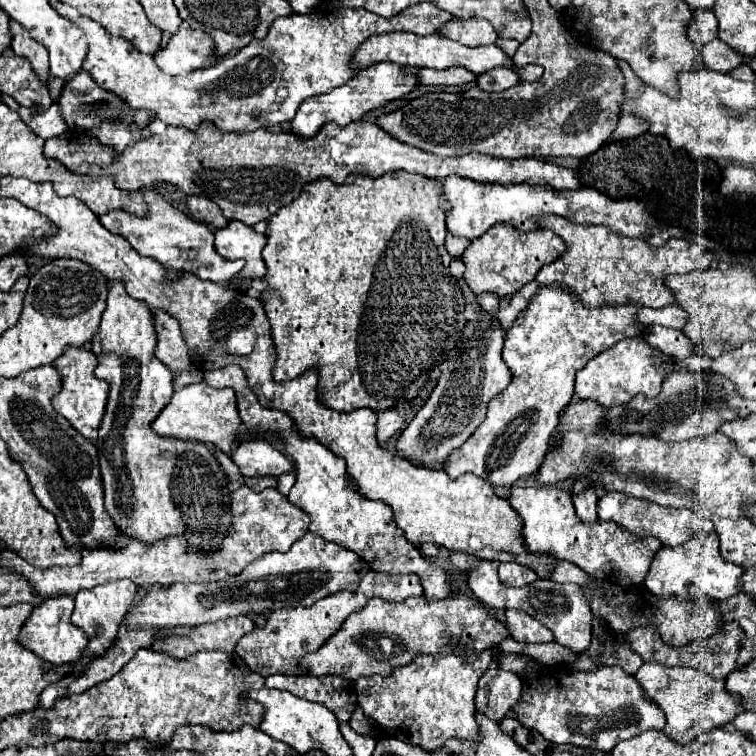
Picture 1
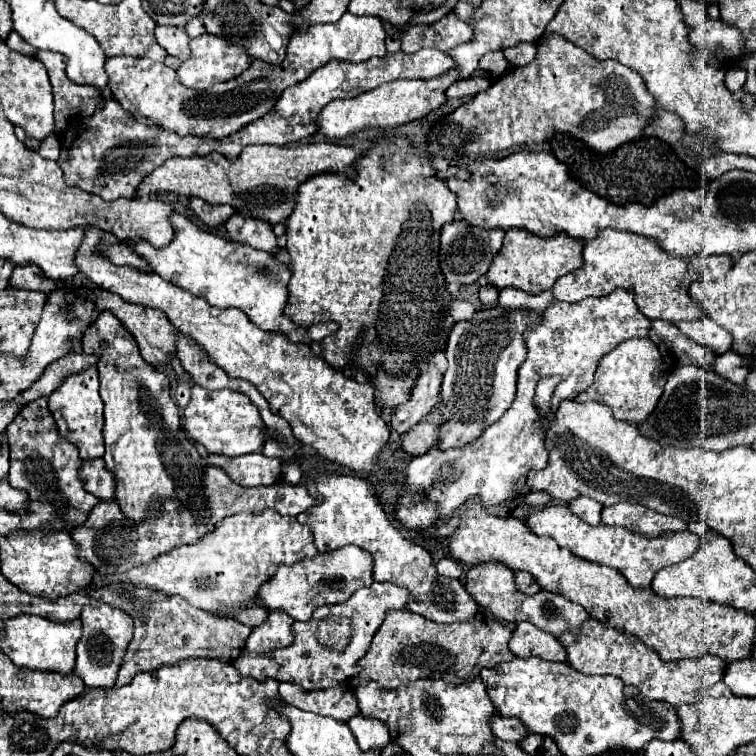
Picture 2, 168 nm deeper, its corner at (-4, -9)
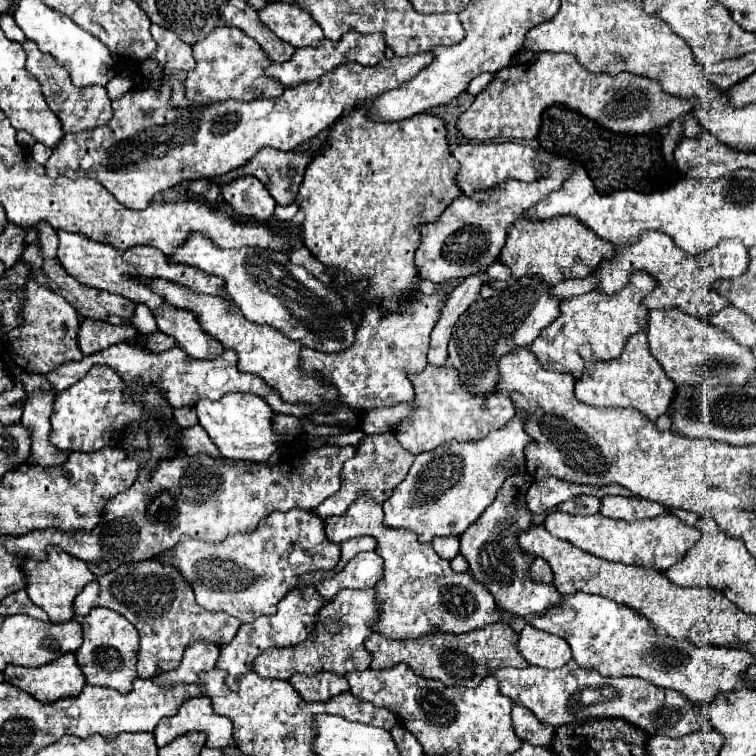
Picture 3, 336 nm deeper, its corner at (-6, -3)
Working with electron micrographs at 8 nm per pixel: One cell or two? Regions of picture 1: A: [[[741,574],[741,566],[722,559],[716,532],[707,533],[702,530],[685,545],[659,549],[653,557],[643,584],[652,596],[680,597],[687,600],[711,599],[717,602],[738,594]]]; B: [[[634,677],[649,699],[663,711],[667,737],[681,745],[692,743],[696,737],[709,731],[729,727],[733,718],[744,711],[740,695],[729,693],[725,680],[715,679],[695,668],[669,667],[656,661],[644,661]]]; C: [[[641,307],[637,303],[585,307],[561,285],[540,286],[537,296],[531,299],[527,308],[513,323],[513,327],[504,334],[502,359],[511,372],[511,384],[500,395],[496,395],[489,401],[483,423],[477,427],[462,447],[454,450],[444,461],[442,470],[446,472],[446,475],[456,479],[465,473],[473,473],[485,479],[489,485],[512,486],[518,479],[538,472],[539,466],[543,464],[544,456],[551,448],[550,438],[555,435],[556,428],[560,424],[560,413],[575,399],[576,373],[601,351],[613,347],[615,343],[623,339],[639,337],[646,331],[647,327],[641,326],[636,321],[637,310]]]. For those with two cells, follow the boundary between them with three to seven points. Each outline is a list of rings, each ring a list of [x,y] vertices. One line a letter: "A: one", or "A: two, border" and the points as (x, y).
A: one
B: one
C: one

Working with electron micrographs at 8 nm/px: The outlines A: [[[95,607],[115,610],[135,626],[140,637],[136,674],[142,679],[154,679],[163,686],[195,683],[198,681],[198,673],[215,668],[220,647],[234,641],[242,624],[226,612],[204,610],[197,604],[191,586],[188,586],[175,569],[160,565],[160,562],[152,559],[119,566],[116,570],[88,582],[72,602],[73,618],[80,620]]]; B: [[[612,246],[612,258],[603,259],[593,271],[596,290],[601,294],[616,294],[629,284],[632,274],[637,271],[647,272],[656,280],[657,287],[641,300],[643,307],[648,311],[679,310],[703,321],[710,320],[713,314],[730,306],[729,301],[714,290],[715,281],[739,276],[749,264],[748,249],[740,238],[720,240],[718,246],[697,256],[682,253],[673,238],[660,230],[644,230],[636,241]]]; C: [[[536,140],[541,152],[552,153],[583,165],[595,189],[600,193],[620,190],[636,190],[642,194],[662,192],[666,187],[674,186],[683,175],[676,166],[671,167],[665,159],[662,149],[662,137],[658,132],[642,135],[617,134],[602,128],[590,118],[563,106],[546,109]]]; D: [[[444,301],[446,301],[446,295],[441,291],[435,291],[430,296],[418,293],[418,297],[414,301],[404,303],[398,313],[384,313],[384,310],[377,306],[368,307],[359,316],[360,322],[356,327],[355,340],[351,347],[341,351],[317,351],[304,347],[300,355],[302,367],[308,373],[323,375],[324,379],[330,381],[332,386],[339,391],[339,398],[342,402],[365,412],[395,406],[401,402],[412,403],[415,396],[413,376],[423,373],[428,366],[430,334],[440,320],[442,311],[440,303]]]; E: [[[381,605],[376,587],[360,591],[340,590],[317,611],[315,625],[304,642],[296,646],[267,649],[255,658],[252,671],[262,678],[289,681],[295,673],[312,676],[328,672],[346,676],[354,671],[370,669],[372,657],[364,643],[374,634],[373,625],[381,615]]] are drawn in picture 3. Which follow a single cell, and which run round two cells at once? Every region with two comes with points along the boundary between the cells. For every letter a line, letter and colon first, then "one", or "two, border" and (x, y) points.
A: two, border (219, 647), (207, 641), (194, 641), (184, 650), (175, 669), (157, 674), (154, 678)
B: one
C: one
D: one
E: one

